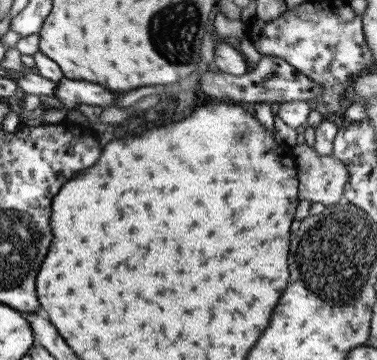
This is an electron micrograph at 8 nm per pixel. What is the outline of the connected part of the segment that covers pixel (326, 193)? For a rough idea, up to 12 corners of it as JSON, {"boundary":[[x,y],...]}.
{"boundary":[[307,144],[293,149],[299,199],[331,206],[343,197],[343,162]]}

